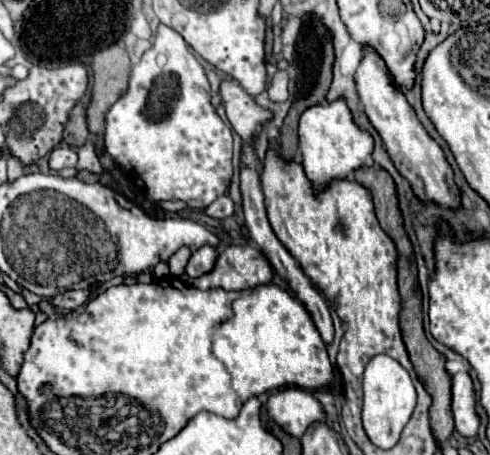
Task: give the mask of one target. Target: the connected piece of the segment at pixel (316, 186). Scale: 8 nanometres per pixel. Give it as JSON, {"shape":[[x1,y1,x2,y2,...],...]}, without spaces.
{"shape":[[343,100,323,102,307,108,299,120,299,150,303,156,303,170,313,186,313,192,319,194,333,180,345,180,355,172,355,168,365,166,367,158,373,152,373,138,355,126,351,112]]}

